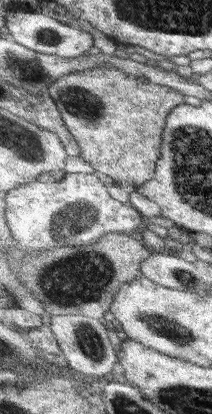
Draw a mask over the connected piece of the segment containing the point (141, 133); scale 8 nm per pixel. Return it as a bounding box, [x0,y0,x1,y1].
[49,67,184,187]

